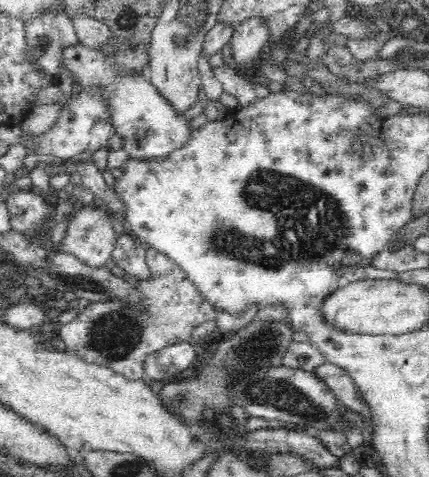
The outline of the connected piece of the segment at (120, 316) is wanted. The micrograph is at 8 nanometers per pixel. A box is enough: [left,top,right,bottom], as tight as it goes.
[59,248,261,379]

